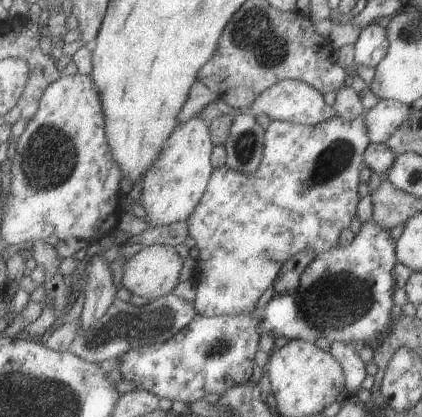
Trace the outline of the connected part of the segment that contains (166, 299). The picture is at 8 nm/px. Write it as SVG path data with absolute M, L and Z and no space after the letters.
M169 293L140 307L128 304L115 298L106 313L95 323L73 337L66 350L91 364L99 364L127 353L129 347L143 347L151 343L163 343L171 339L196 315L192 303L185 303L181 297Z

